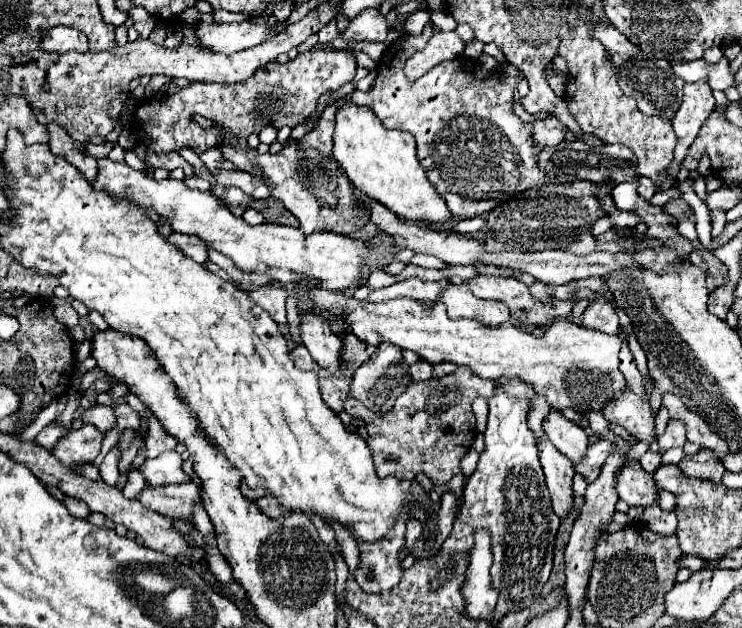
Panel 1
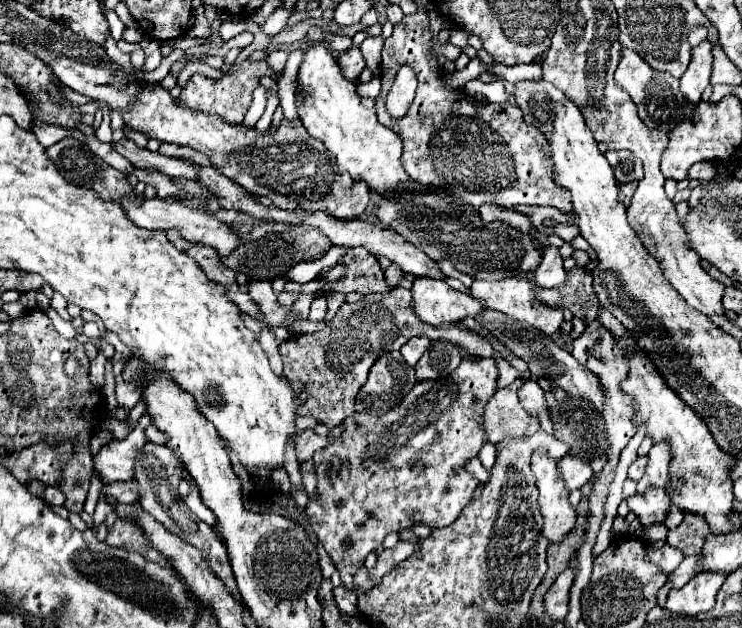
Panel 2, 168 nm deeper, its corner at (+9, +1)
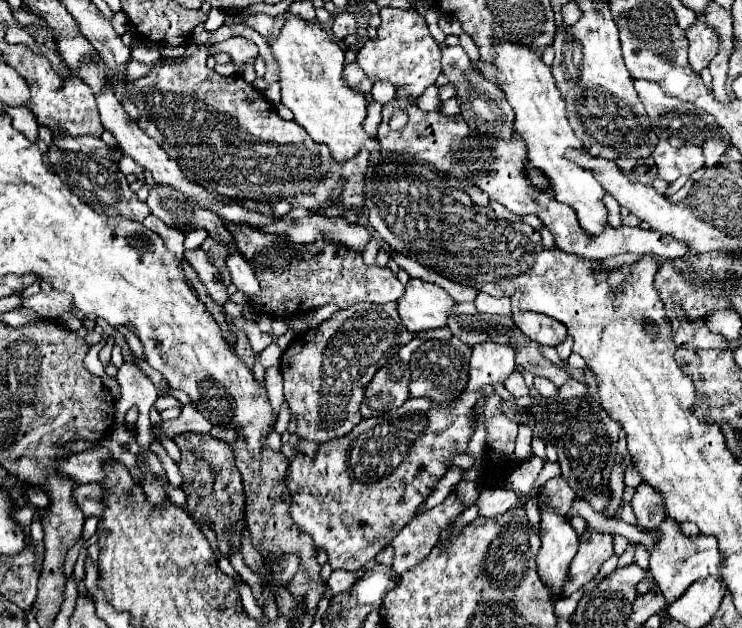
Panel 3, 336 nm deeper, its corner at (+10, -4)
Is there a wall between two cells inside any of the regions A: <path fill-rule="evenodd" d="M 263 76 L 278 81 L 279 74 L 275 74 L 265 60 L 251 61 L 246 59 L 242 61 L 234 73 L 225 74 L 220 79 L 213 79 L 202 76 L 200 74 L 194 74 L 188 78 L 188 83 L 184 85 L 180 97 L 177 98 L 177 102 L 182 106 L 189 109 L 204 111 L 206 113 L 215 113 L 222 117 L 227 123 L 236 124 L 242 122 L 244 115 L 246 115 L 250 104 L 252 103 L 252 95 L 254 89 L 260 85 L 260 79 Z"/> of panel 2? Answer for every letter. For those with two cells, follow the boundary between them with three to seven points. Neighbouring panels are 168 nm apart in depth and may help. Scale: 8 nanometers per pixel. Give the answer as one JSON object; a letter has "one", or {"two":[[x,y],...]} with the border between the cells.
{"A":"one"}

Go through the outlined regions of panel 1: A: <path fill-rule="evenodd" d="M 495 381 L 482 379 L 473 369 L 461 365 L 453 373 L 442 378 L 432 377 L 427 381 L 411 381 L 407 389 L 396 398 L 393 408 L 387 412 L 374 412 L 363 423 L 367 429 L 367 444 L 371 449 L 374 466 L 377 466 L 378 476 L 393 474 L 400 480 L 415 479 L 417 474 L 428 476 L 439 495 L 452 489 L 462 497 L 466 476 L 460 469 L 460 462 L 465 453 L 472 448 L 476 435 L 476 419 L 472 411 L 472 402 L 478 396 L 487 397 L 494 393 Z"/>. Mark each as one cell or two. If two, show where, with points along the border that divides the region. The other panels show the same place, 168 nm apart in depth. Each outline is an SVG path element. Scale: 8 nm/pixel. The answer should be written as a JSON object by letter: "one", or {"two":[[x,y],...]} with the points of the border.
{"A":"one"}

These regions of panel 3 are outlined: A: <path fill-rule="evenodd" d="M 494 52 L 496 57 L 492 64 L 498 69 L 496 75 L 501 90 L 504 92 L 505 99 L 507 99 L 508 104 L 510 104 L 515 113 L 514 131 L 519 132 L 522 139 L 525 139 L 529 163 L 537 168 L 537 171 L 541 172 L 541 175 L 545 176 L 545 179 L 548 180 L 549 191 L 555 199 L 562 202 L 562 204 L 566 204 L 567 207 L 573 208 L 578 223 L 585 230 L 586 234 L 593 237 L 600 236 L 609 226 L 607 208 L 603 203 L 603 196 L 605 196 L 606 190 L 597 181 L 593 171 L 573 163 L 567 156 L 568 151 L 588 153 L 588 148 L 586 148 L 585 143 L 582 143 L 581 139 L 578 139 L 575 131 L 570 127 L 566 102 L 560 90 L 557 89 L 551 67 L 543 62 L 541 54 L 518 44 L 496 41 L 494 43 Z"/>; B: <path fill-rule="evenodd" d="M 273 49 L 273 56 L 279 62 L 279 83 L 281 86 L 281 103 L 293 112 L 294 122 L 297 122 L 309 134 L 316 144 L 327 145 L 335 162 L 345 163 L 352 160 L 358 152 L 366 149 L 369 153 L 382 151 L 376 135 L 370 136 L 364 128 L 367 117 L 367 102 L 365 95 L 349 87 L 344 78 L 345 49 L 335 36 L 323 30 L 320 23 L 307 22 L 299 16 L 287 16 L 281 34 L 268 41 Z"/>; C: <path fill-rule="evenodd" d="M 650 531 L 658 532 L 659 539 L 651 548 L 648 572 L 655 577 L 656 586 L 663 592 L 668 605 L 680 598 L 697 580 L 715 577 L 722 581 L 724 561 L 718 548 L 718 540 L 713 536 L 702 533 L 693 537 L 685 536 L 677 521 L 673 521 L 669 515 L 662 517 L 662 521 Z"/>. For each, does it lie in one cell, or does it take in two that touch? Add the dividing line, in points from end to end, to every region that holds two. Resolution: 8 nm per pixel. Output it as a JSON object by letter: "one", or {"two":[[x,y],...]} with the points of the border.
{"A":"one","B":"one","C":"one"}

